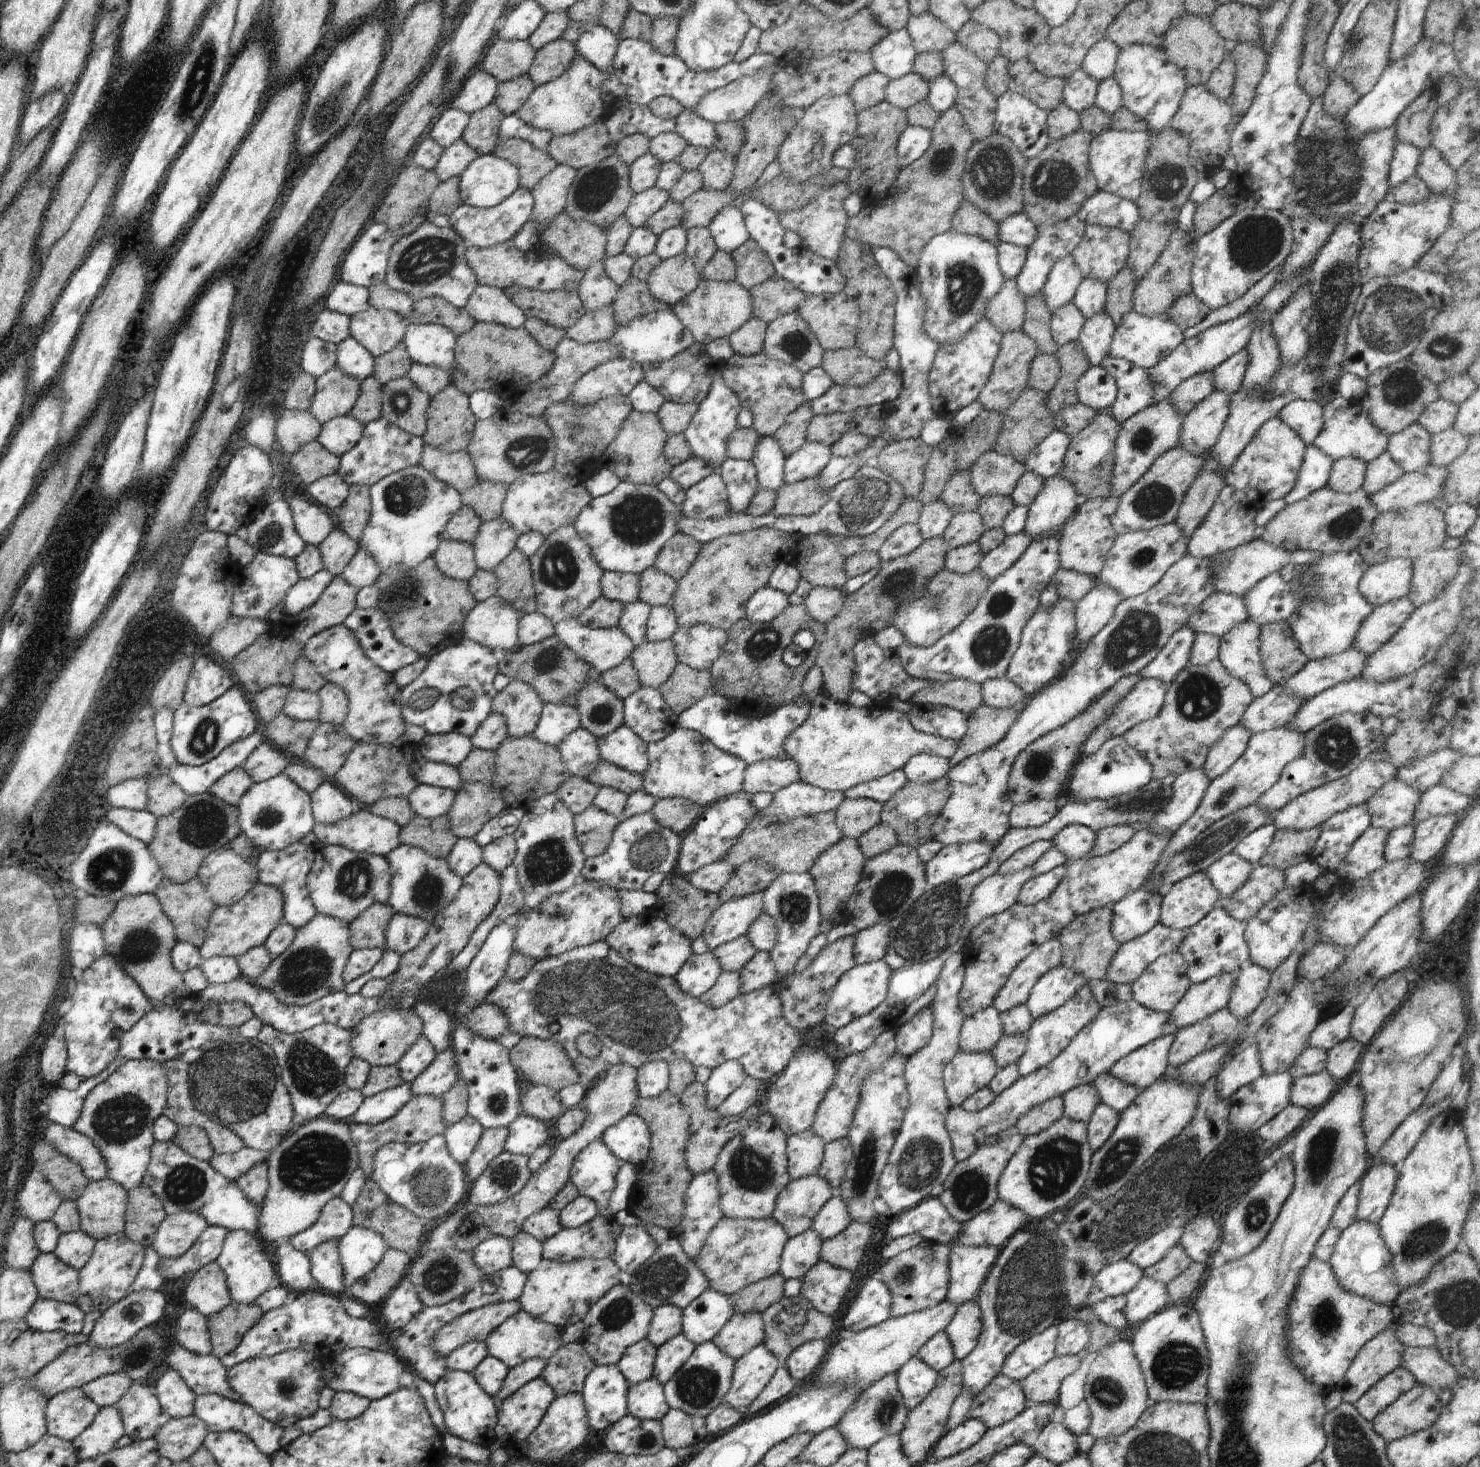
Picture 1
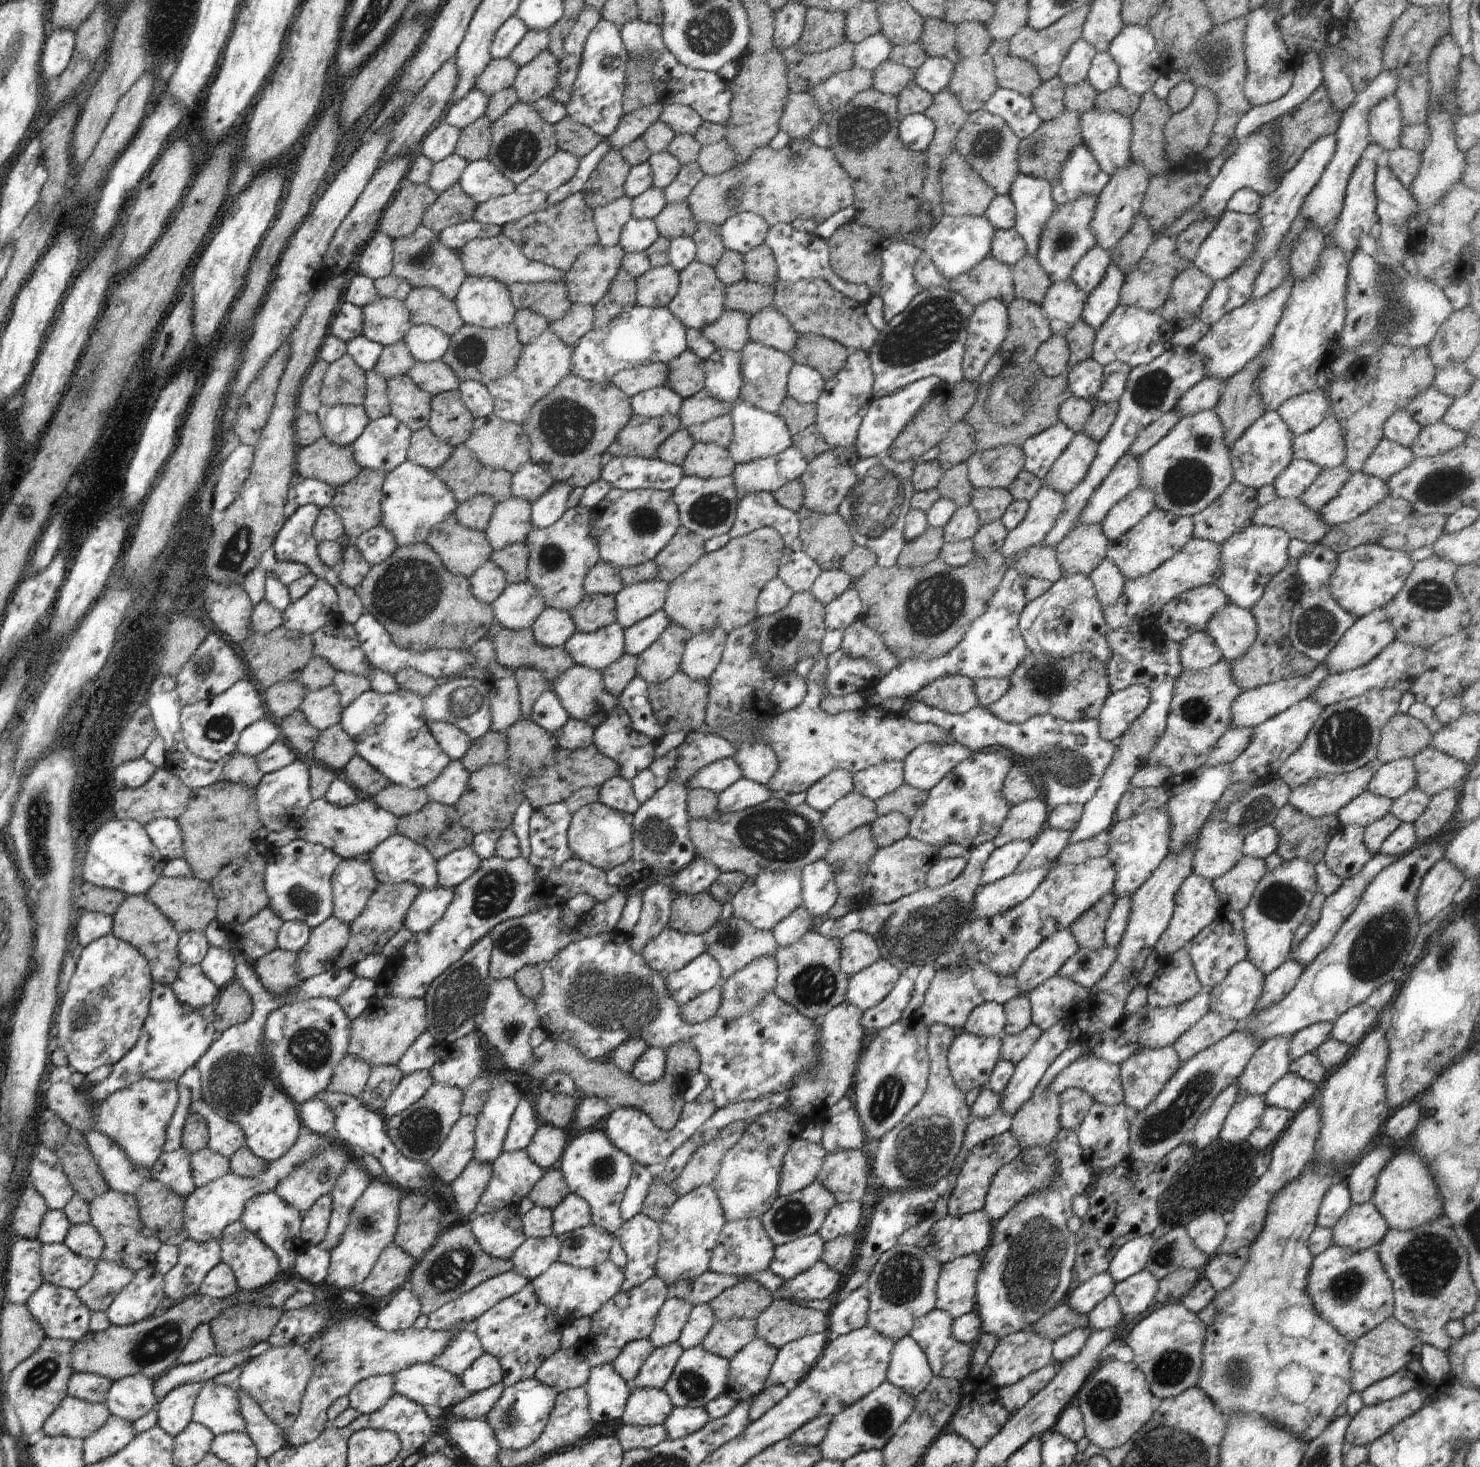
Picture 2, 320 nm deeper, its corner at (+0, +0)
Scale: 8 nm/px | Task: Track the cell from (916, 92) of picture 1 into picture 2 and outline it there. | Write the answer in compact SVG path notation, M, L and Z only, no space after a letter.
M890 59L879 64L872 72L873 88L896 96L913 81L915 75L911 68L896 64Z

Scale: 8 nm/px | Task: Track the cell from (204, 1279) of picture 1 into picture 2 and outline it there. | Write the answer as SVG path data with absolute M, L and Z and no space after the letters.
M220 1262L204 1277L198 1293L213 1299L223 1299L232 1296L239 1289L232 1269L226 1263Z

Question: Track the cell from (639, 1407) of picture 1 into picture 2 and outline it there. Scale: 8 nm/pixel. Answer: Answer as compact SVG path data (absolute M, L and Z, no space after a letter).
M633 1388L621 1419L624 1425L663 1425L673 1407L664 1389Z

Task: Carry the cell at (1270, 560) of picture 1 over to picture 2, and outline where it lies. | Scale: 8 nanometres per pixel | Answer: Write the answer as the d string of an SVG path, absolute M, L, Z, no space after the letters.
M1193 537L1170 560L1164 562L1150 574L1130 580L1125 579L1123 593L1115 603L1103 608L1105 621L1110 629L1129 628L1133 623L1155 617L1170 600L1183 592L1204 585L1215 584L1221 573L1221 545Z

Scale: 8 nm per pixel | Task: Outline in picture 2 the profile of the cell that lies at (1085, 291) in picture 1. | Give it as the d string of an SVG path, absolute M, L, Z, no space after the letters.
M1100 245L1091 248L1077 263L1071 274L1071 279L1088 296L1094 290L1111 263L1111 254Z

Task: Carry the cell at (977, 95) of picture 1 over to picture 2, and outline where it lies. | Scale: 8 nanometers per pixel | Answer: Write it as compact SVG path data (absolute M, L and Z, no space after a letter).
M924 18L922 34L918 42L928 57L944 57L955 65L962 59L955 49L956 25L937 18Z

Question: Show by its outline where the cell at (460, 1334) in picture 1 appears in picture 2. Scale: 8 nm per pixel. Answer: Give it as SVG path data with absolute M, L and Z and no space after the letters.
M359 1315L346 1316L332 1326L324 1327L310 1341L307 1349L313 1364L312 1376L302 1397L300 1412L290 1430L284 1434L286 1444L299 1447L316 1440L328 1426L328 1407L338 1398L348 1395L361 1380L376 1375L394 1375L413 1364L430 1363L434 1356L445 1351L449 1340L458 1331L466 1328L473 1328L473 1323L460 1322L454 1329L446 1331L428 1328L385 1331Z

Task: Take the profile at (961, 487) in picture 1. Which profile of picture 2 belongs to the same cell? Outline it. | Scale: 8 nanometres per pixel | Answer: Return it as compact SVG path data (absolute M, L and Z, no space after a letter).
M961 462L943 471L937 489L942 497L953 500L958 507L970 505L974 488L968 478L967 464Z

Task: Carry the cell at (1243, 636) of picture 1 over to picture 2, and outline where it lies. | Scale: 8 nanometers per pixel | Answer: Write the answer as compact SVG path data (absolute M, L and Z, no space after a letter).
M1230 602L1212 616L1205 628L1228 662L1240 658L1254 644L1257 630L1251 609Z

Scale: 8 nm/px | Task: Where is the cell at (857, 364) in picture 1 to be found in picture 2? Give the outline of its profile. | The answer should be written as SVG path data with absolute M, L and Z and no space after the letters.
M798 334L795 349L788 355L794 363L807 364L814 370L819 370L824 380L827 381L842 370L851 352L852 350L847 349L843 344L829 338L820 335Z

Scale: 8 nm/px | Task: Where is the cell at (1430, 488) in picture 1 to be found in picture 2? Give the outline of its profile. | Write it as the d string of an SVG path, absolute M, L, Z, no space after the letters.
M1363 471L1352 473L1338 496L1329 500L1318 512L1318 518L1331 527L1350 522L1381 503L1389 494L1386 481Z

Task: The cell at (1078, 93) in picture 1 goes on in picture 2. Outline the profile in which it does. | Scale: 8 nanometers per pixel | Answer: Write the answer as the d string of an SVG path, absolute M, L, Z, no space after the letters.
M1080 37L1072 43L1066 58L1062 61L1057 74L1066 85L1073 85L1078 81L1084 81L1097 50Z

